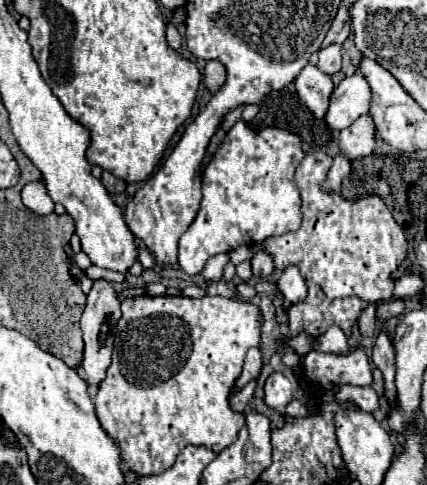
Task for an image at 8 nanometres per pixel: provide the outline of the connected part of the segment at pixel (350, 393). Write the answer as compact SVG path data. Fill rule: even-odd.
M349 383L339 385L337 401L355 403L357 407L361 407L363 411L369 411L369 413L379 407L379 397L371 387L357 387L357 385L349 385Z

